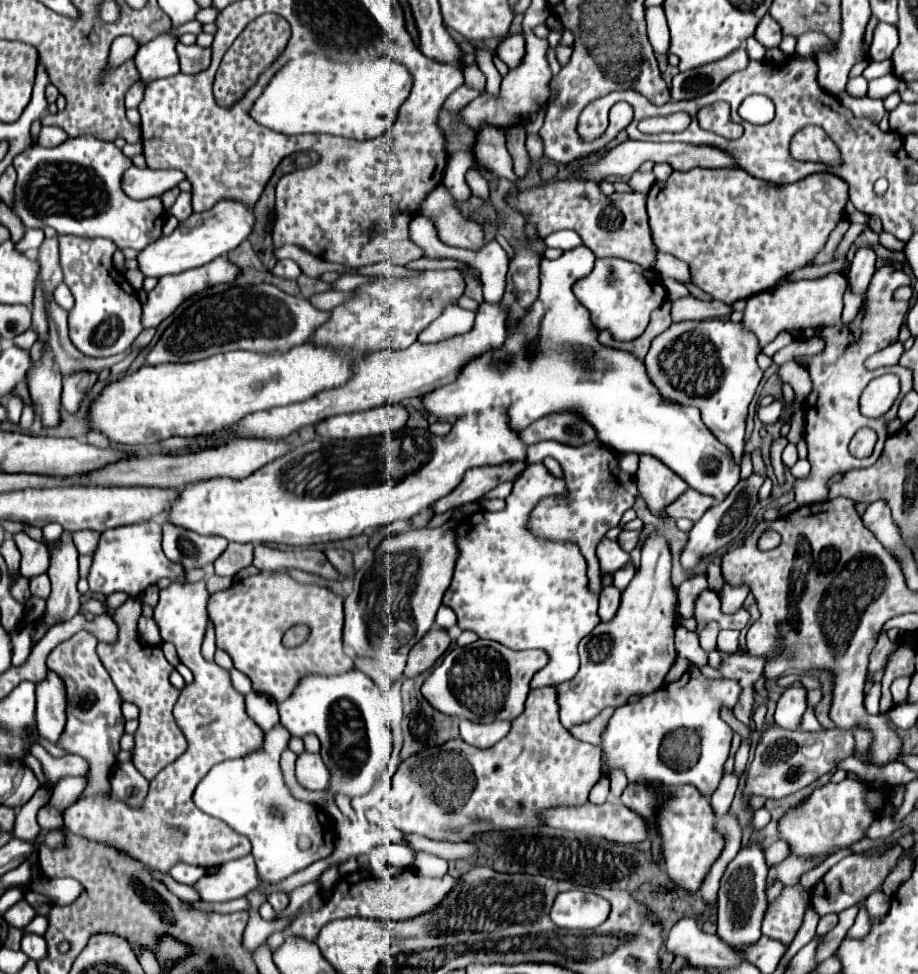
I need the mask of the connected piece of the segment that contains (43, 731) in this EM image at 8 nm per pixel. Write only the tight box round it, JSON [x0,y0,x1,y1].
[37,672,65,742]

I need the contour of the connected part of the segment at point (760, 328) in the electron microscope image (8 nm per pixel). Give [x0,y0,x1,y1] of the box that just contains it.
[741,272,845,348]

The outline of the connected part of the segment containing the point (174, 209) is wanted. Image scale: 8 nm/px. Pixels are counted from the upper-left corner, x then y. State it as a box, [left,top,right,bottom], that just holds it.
[169,192,191,222]

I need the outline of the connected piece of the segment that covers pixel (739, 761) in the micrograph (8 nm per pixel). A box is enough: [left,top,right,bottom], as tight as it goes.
[735,736,751,774]

